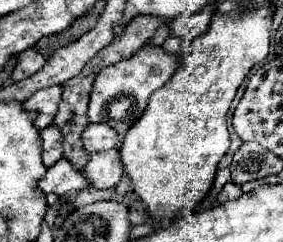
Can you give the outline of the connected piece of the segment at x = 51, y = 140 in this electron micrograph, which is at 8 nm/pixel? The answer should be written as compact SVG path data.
M51 124L41 132L41 138L43 138L43 164L49 168L59 158L63 158L63 134L55 124Z

